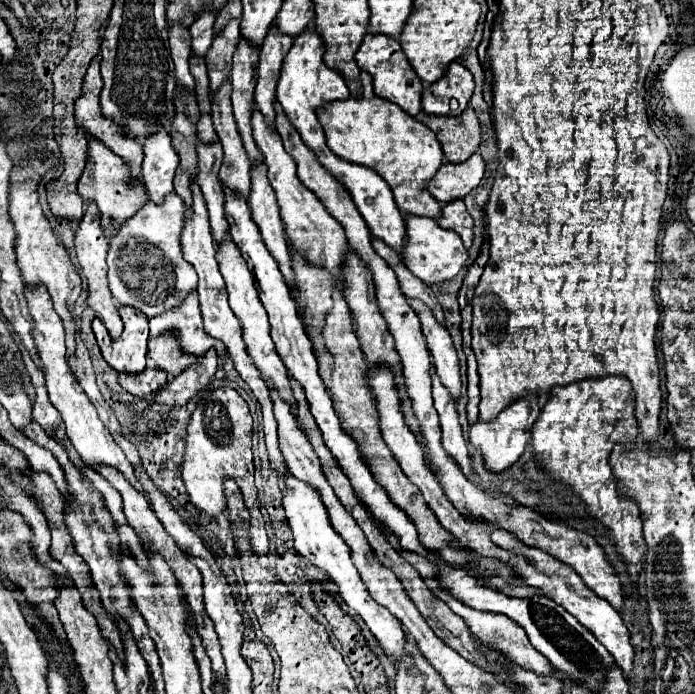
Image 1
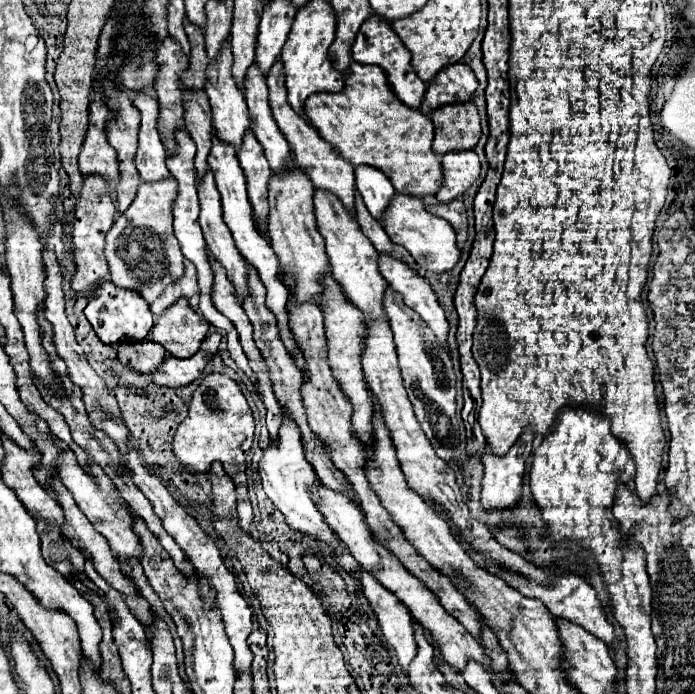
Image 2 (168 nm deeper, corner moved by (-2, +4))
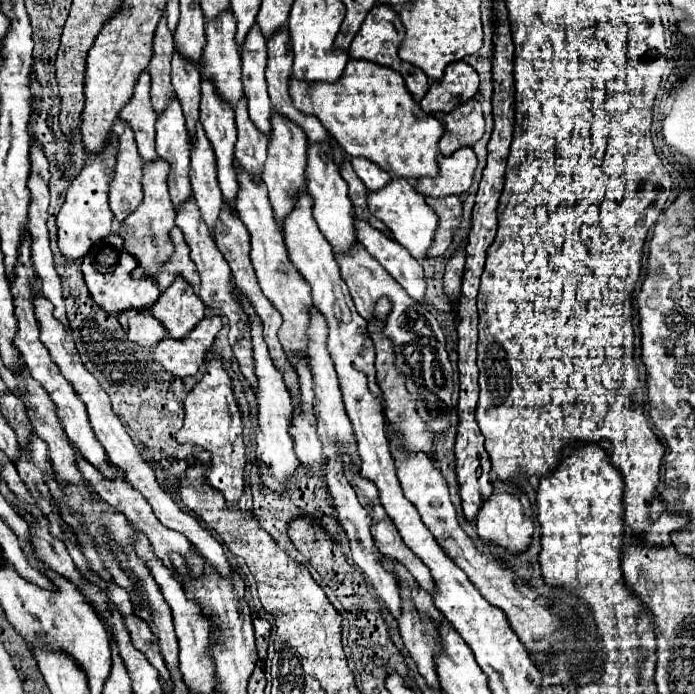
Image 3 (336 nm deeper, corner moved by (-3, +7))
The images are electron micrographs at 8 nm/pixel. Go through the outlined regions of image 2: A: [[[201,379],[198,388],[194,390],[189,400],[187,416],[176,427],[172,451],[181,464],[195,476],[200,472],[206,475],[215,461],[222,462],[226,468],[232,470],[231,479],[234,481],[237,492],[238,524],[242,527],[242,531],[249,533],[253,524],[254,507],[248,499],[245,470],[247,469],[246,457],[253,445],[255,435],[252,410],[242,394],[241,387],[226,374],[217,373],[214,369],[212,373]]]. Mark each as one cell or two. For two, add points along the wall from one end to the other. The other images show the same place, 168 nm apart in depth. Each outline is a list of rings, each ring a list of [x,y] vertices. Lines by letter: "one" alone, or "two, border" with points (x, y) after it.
A: one

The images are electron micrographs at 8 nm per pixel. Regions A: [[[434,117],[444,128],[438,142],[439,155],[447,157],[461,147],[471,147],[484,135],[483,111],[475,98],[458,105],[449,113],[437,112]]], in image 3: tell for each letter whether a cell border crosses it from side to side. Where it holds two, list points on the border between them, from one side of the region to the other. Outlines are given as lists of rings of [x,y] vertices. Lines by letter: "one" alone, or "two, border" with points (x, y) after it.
A: one

